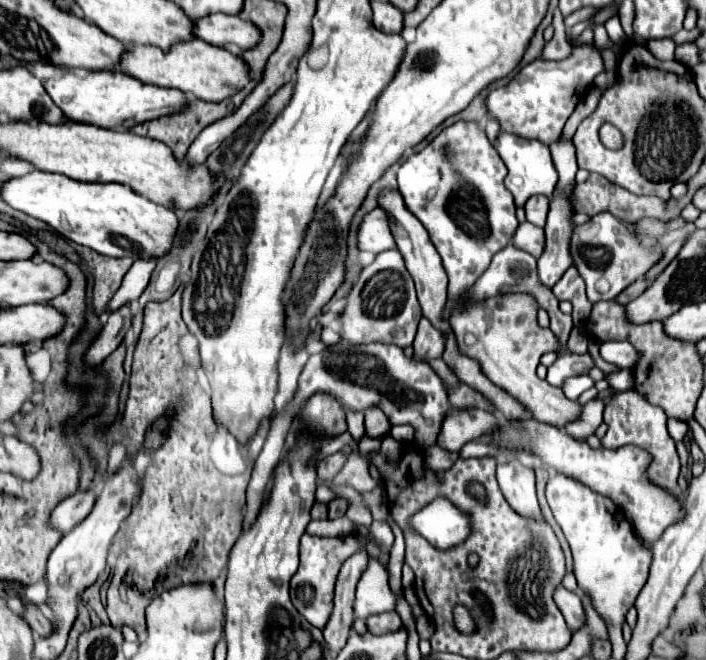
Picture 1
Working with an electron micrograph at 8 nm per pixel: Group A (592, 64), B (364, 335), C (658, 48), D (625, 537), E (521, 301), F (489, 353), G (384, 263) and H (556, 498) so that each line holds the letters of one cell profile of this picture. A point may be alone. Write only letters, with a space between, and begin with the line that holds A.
A
B G
C
D H
E F

